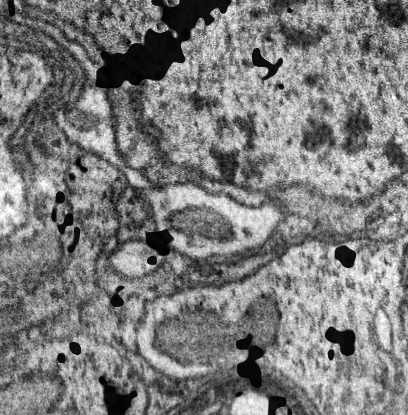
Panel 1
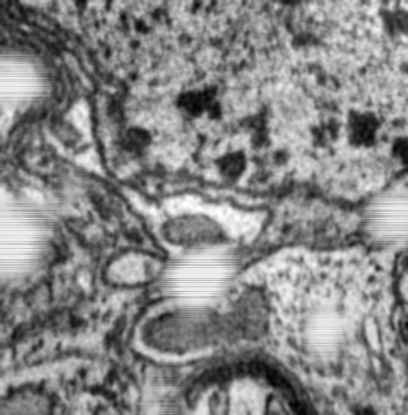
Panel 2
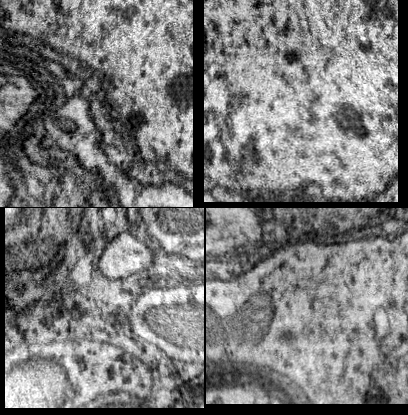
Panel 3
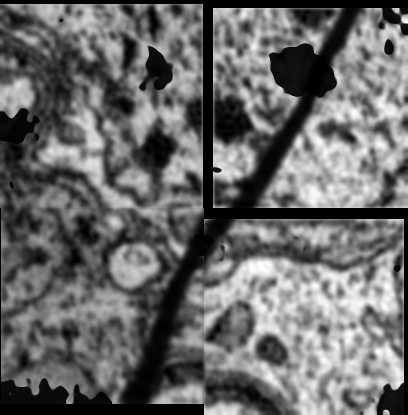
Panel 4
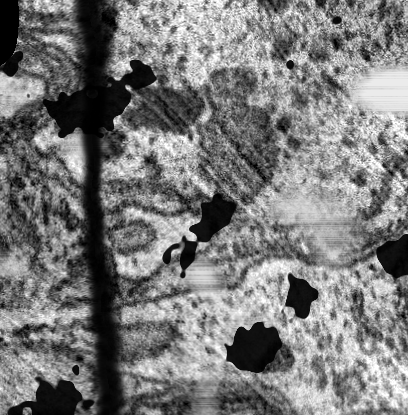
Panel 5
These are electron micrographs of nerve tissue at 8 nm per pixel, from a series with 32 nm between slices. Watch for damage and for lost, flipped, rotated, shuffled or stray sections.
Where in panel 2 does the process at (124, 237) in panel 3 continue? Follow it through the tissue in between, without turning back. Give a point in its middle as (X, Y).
(132, 267)

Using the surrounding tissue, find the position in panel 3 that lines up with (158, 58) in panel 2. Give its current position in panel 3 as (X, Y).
(145, 42)

